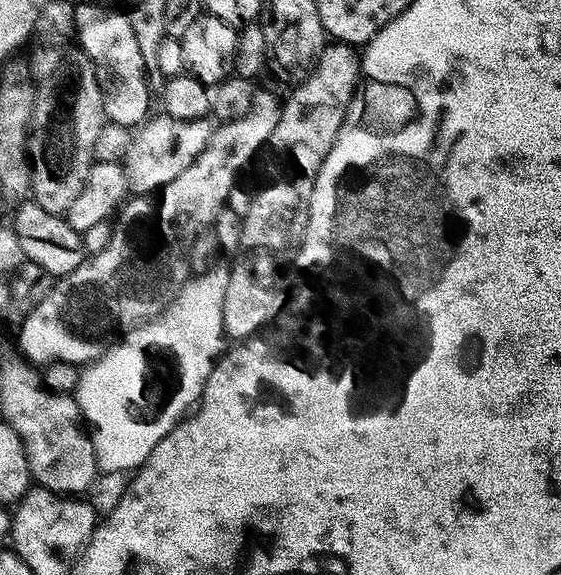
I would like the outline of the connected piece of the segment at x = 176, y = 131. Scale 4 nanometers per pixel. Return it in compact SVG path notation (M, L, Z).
M165 116L153 117L135 133L132 152L126 161L126 179L130 181L131 191L138 196L154 196L161 192L176 176L181 176L208 148L216 126L213 121L201 118L195 122L172 120Z

